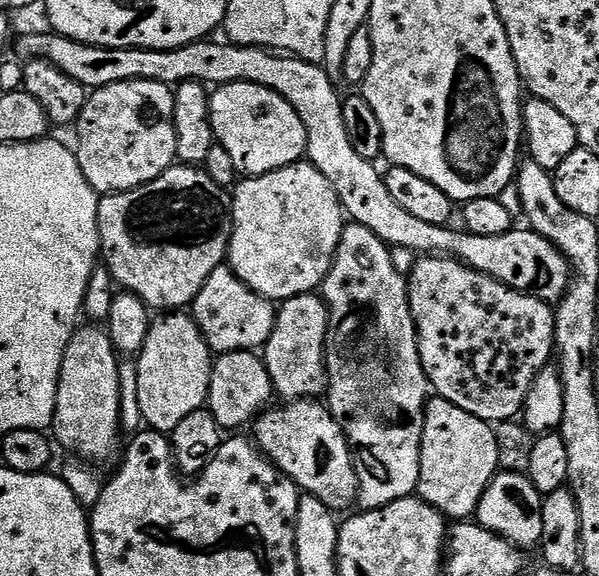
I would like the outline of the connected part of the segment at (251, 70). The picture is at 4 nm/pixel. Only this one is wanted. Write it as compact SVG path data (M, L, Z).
M24 36L20 40L20 52L24 58L35 58L50 62L62 74L70 74L74 82L84 88L95 90L114 86L127 80L145 80L169 86L198 83L219 86L246 82L274 90L302 118L308 135L307 159L334 186L344 207L347 219L354 224L366 226L383 244L393 249L405 247L417 254L450 256L464 264L494 278L519 292L527 292L553 306L568 292L572 282L572 266L564 253L559 252L546 238L531 230L513 230L506 234L479 236L467 230L455 232L452 226L441 226L422 222L402 210L394 202L394 194L386 186L382 172L371 160L364 160L350 142L344 121L344 100L332 85L333 77L321 65L302 60L299 56L277 54L266 48L244 48L240 44L223 42L201 42L178 50L138 50L137 48L103 48L74 42L65 36Z

